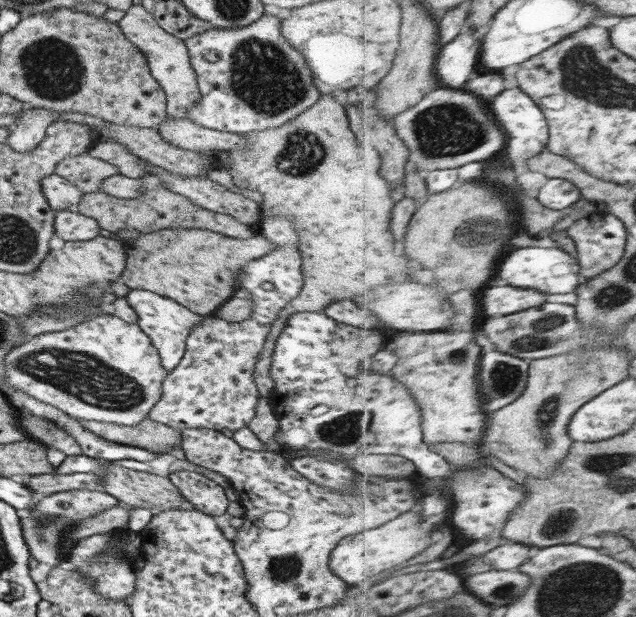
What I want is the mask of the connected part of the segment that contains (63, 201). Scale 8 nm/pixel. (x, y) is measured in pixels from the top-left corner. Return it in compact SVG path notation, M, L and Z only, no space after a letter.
M52 173L39 183L47 204L54 211L73 209L83 194L75 185Z

